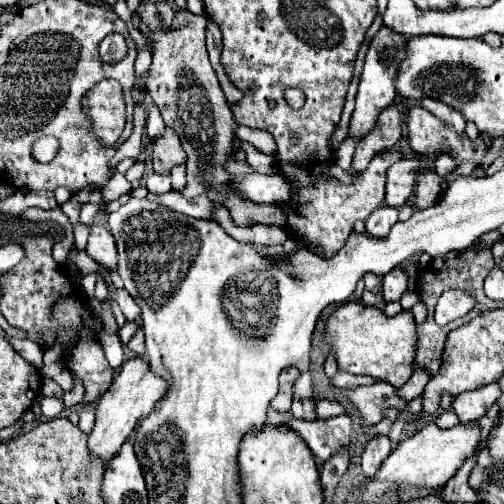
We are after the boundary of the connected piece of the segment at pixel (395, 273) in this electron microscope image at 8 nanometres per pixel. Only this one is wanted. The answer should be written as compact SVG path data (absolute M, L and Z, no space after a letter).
M402 267L392 269L390 273L386 273L386 275L384 275L384 281L382 281L384 301L386 301L386 303L398 301L398 299L402 297L402 293L406 291L406 285L408 285L408 277L404 275Z

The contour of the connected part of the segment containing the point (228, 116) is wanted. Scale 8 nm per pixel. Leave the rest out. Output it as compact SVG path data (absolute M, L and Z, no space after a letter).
M154 3L140 5L136 13L140 13L142 17L140 31L148 35L151 43L154 43L152 67L148 69L146 75L146 91L152 97L152 101L158 105L166 125L174 127L176 133L180 135L182 147L188 155L186 161L188 183L184 189L180 189L180 193L184 197L196 197L210 187L222 193L232 193L228 189L230 175L224 171L222 165L226 157L230 157L236 151L238 145L238 139L234 135L236 121L222 93L216 71L208 61L206 39L204 39L206 17L192 15L188 9L180 9L174 15L174 25L170 33L164 33Z

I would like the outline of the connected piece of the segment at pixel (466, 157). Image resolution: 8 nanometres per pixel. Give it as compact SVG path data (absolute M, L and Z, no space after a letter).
M412 107L406 117L406 131L408 141L414 153L436 157L440 151L448 151L456 155L460 161L474 161L480 163L490 139L480 135L476 141L460 139L452 129L448 129L442 121L438 121L432 113L422 107Z

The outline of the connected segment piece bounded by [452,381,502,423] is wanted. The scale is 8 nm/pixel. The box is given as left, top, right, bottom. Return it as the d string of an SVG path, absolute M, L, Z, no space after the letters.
M492 381L486 387L480 387L478 391L466 391L454 397L452 409L458 415L460 423L470 423L474 419L480 419L500 397L500 385L498 381Z

